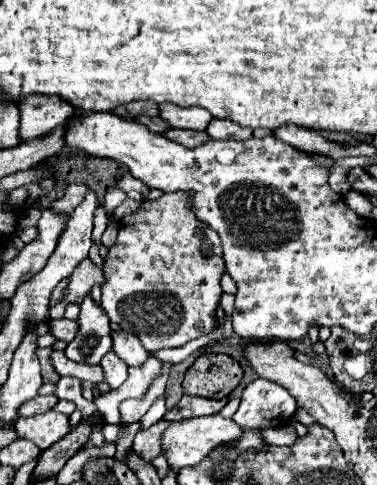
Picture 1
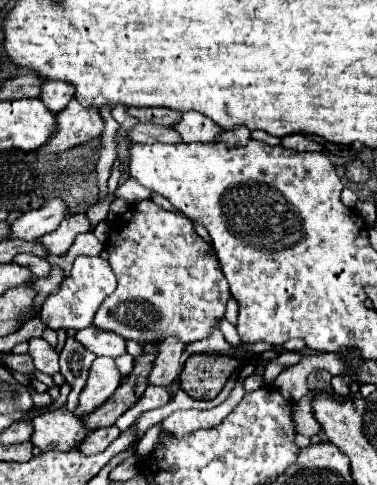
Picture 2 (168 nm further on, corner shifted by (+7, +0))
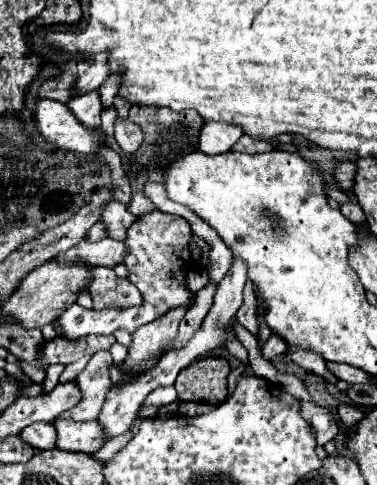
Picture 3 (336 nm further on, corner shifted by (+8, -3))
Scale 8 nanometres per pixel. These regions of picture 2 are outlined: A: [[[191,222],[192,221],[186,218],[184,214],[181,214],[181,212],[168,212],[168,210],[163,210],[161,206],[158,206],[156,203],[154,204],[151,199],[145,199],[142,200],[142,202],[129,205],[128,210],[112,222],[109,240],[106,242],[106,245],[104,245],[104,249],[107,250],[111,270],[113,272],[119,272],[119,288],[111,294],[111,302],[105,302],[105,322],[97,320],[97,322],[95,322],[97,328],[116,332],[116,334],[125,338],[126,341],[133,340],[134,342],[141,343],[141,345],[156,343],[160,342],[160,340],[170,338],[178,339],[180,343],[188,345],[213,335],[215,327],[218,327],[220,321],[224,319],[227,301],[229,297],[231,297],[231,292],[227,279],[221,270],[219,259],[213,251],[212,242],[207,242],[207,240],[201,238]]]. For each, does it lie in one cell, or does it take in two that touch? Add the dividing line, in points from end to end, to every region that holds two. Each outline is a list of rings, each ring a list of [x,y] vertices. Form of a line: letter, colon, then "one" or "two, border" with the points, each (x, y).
A: one

